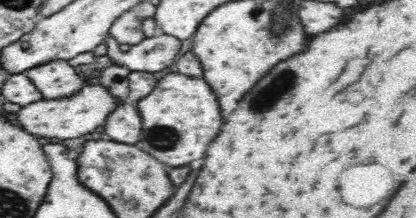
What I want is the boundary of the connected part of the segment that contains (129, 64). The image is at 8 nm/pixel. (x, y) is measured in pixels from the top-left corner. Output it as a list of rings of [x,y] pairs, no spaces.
[[[166,34],[148,37],[127,52],[120,51],[120,43],[112,36],[105,42],[108,58],[131,72],[167,71],[174,66],[181,46],[180,40]]]

